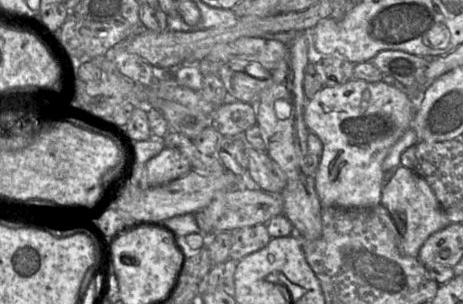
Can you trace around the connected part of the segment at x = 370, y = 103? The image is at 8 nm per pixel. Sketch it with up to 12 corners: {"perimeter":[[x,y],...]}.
{"perimeter":[[351,79],[307,100],[323,207],[373,209],[410,96]]}

